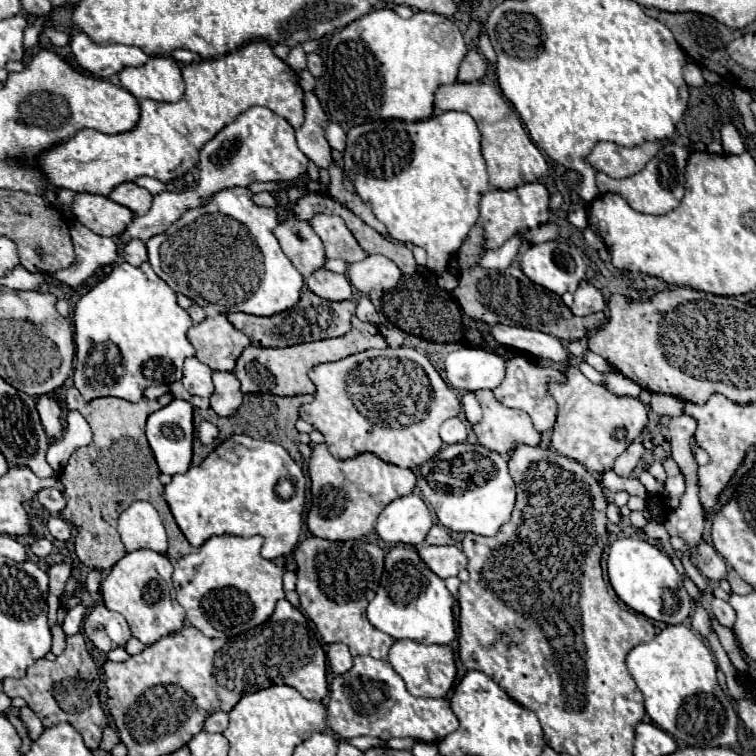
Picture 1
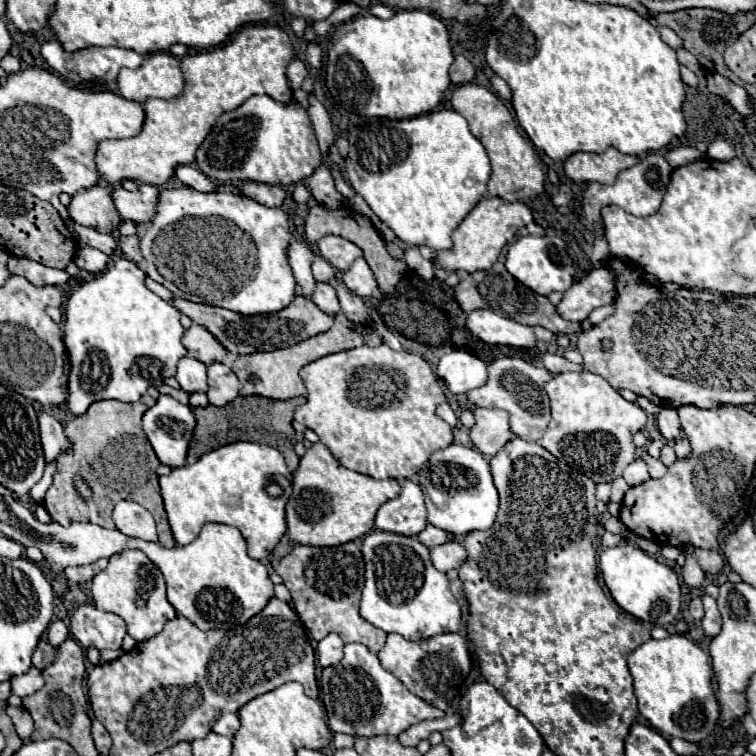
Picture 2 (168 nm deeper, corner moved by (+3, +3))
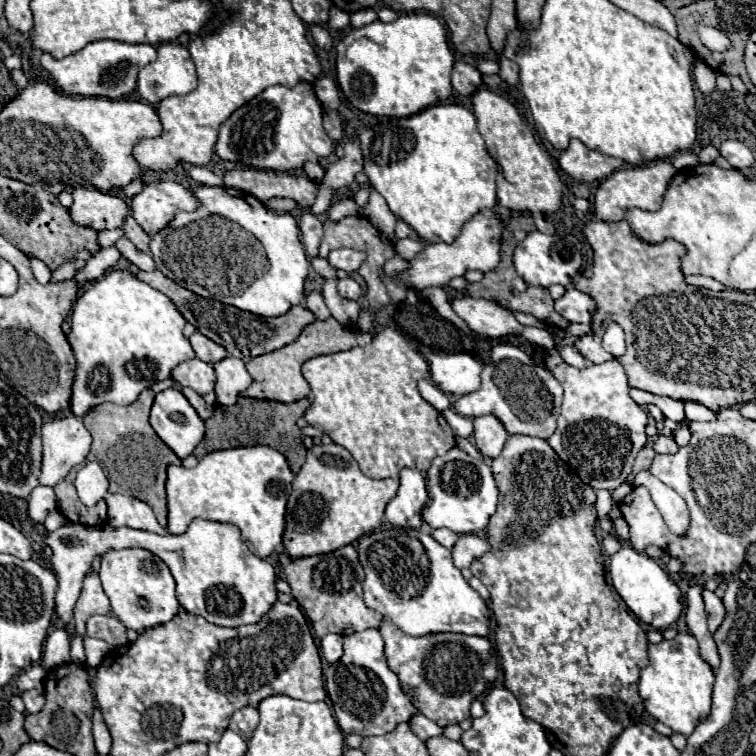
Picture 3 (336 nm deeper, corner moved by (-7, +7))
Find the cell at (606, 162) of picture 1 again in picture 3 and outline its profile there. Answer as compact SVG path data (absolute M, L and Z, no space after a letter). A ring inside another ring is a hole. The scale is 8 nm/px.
M572 140L558 162L560 162L560 168L568 172L574 180L588 182L588 184L594 180L604 180L612 172L626 166L624 160L590 150L580 140Z

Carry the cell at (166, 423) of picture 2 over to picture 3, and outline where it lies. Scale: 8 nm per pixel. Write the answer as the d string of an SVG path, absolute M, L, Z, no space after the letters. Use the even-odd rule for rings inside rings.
M178 388L156 394L150 424L178 458L188 458L204 438L204 420Z

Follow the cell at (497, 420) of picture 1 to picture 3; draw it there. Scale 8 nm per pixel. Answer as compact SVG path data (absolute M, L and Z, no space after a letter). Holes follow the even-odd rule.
M486 414L480 418L474 418L474 440L476 440L478 450L484 456L490 456L490 458L500 456L508 436L510 434L506 432L504 424L500 424L500 420L496 420L496 416Z

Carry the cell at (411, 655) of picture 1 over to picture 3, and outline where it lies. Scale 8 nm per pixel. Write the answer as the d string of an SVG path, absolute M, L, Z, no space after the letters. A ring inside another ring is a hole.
M382 620L380 634L386 642L386 658L390 670L400 678L400 684L414 696L414 704L426 718L434 720L438 726L458 724L466 718L470 718L470 704L472 700L484 696L484 692L492 686L492 682L498 676L498 658L492 650L492 644L488 638L482 636L468 636L468 634L428 634L422 638L414 638L404 634L396 624L390 620Z

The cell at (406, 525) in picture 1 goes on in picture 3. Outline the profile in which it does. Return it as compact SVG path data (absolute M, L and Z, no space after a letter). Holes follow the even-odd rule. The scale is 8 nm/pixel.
M412 468L400 472L400 490L386 506L386 518L400 528L420 528L424 524L420 512L428 502L426 478Z

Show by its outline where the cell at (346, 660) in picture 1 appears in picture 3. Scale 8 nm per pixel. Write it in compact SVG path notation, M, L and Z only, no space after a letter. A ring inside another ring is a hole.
M326 634L320 642L322 646L322 654L328 662L336 662L342 656L342 636L340 634Z

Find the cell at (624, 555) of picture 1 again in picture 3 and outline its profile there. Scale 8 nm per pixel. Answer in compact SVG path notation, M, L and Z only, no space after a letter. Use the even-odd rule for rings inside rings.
M622 546L614 556L610 556L610 576L616 592L622 596L626 606L646 624L654 628L672 626L682 614L682 594L680 588L670 580L668 572L644 552L636 552L632 546Z

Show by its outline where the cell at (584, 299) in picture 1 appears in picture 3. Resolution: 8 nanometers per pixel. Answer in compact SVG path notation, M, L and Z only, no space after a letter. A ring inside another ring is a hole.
M568 288L566 294L560 300L556 300L554 308L558 314L562 314L570 322L590 324L594 312L596 312L596 302L588 294L580 292L576 288Z

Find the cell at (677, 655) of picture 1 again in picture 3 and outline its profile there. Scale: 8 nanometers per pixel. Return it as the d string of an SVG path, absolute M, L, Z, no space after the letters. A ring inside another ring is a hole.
M680 632L674 640L662 640L658 644L650 644L648 660L650 660L650 664L648 664L648 668L644 668L640 672L640 684L638 684L646 712L650 716L654 716L658 722L664 722L666 726L670 726L674 732L690 736L694 732L696 724L700 724L700 720L704 720L704 716L708 716L708 712L712 708L714 668L706 660L702 660L696 638L692 634L684 634L684 632Z

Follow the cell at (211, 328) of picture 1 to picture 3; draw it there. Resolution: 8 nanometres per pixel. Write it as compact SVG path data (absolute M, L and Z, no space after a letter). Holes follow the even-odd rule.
M194 332L194 334L190 336L190 344L192 344L196 356L198 356L200 360L208 362L208 364L216 364L216 362L220 362L222 358L228 356L226 348L222 348L220 344L208 340L208 338L206 338L204 334L200 334L200 332Z

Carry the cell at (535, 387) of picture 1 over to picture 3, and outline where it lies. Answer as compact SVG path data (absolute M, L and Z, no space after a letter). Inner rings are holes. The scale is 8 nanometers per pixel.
M498 344L492 348L492 362L482 370L482 388L460 396L454 402L454 410L462 416L476 418L494 412L510 434L528 434L538 438L550 438L556 430L560 416L562 388L548 368L536 366L532 358L516 346Z

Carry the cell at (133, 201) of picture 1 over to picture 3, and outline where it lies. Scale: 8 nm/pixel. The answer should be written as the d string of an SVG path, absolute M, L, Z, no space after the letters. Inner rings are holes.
M154 182L146 184L140 194L136 194L130 202L130 210L134 220L154 236L160 232L178 210L194 210L198 208L198 200L190 190L182 188L176 182Z

